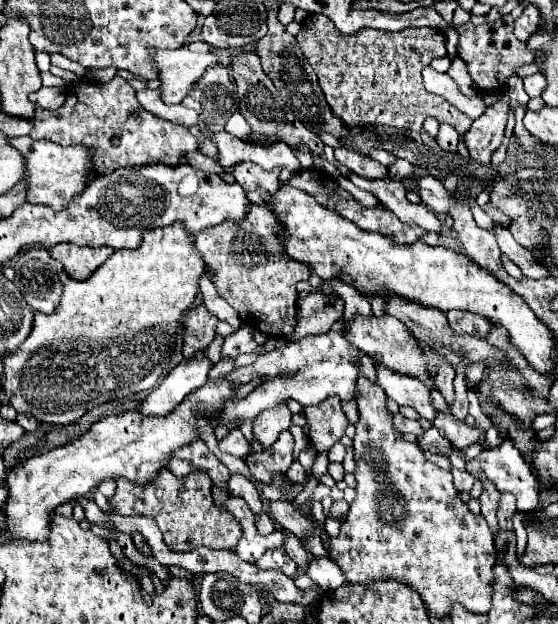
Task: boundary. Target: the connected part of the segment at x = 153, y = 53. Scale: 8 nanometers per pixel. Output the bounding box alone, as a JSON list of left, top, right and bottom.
[150,46,220,104]

